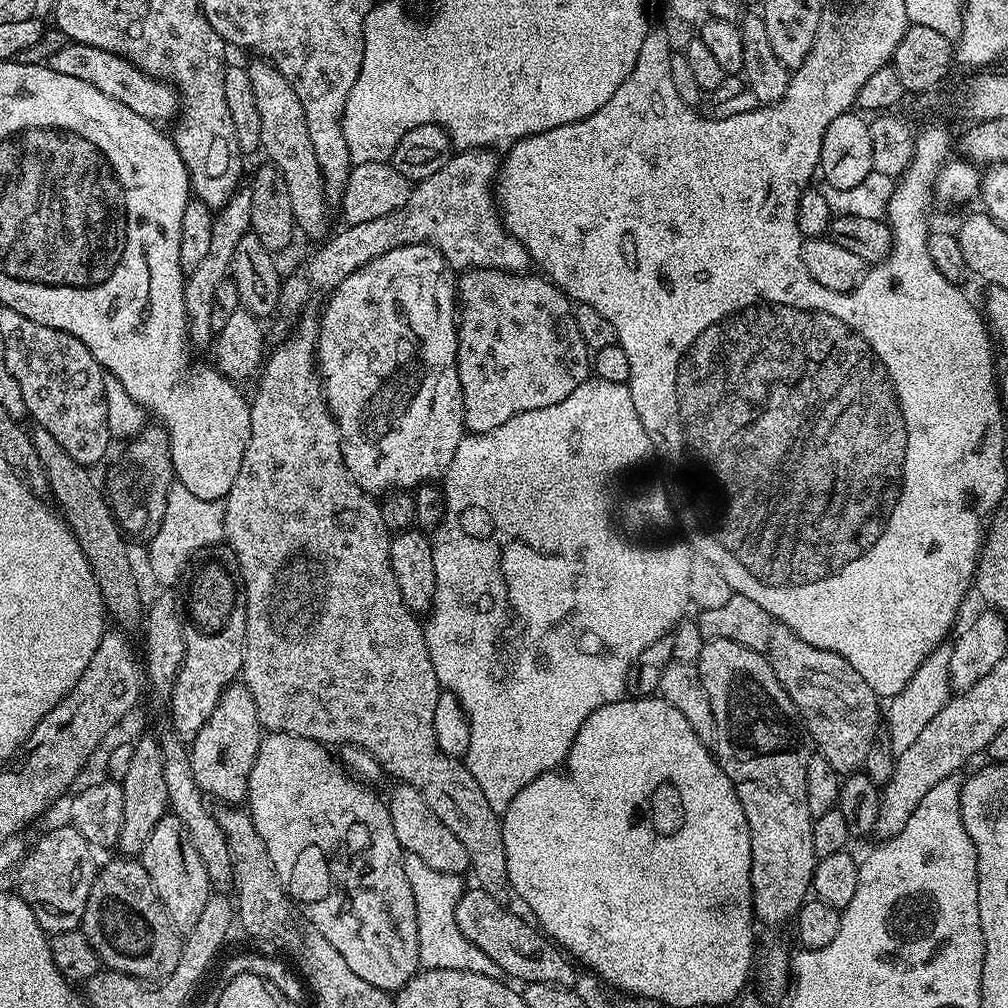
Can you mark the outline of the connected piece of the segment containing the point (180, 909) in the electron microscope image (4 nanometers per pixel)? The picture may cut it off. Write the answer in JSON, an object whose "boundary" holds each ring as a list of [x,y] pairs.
{"boundary":[[[165,814],[158,826],[154,826],[150,838],[146,838],[146,846],[138,859],[146,874],[150,874],[150,882],[177,932],[188,933],[196,925],[206,906],[210,881],[206,866],[202,866],[202,858],[198,858],[198,850],[194,850],[194,842],[190,842],[190,834],[186,834],[186,826],[182,826],[176,816]]]}

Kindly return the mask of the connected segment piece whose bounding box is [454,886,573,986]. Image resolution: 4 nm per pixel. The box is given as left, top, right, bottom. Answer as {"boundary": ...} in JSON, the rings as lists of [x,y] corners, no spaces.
{"boundary":[[[472,886],[465,890],[462,898],[458,898],[454,918],[458,922],[458,930],[462,930],[462,934],[466,934],[466,938],[470,938],[470,942],[474,942],[474,946],[478,946],[478,950],[490,958],[490,962],[495,962],[509,981],[520,980],[521,985],[571,985],[573,965],[569,957],[539,927],[531,923],[528,925],[511,910],[511,907],[499,905],[481,888]]]}

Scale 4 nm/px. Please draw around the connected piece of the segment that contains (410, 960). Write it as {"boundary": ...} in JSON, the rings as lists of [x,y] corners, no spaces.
{"boundary":[[[268,732],[261,739],[256,761],[250,770],[246,808],[258,834],[262,834],[262,842],[266,842],[266,850],[270,850],[270,862],[274,862],[274,870],[282,882],[284,891],[288,893],[288,899],[292,901],[293,905],[298,906],[303,919],[314,925],[318,934],[322,934],[326,938],[326,942],[330,942],[330,946],[334,946],[334,950],[338,950],[338,954],[342,954],[346,966],[350,966],[350,970],[354,970],[354,974],[358,974],[358,978],[362,978],[362,982],[370,982],[370,986],[381,988],[382,991],[389,994],[395,994],[400,991],[402,985],[410,982],[410,978],[415,976],[420,968],[414,890],[410,890],[410,881],[406,879],[405,851],[398,842],[398,834],[394,834],[394,822],[390,822],[387,803],[383,799],[379,800],[368,789],[371,787],[357,779],[335,755],[332,757],[328,752],[331,751],[317,740],[285,732]]]}

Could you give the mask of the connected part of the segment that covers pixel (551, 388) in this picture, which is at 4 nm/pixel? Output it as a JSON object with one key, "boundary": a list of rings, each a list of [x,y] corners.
{"boundary":[[[474,268],[459,277],[458,280],[458,378],[462,382],[462,398],[464,399],[464,426],[469,433],[498,430],[502,422],[510,422],[518,414],[526,410],[538,410],[542,406],[554,406],[554,402],[562,402],[571,392],[590,376],[590,349],[582,342],[582,334],[578,334],[578,322],[574,322],[574,304],[569,300],[557,284],[543,275],[503,272],[493,268]]]}

